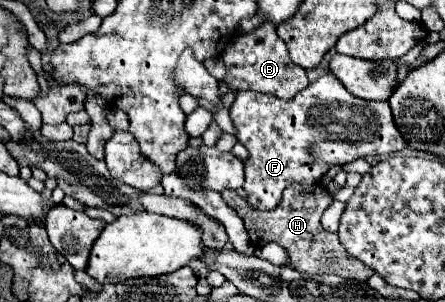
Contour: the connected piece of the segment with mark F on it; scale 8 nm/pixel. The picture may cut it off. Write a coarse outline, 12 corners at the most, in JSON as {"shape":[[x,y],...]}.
{"shape":[[331,71],[291,99],[239,91],[229,113],[247,203],[407,147],[389,103]]}

